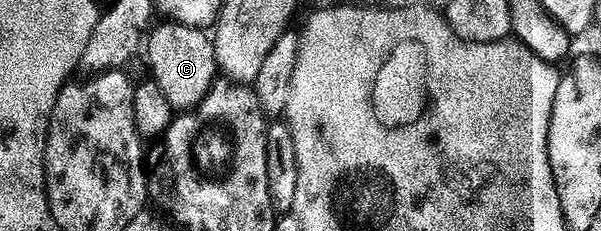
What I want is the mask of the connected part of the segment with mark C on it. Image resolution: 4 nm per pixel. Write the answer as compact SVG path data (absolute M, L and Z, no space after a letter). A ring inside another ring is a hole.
M162 20L154 24L147 34L143 45L143 57L149 60L148 76L159 83L167 103L171 103L174 111L193 109L207 95L219 70L213 38L204 28L196 25L184 25L178 21Z

